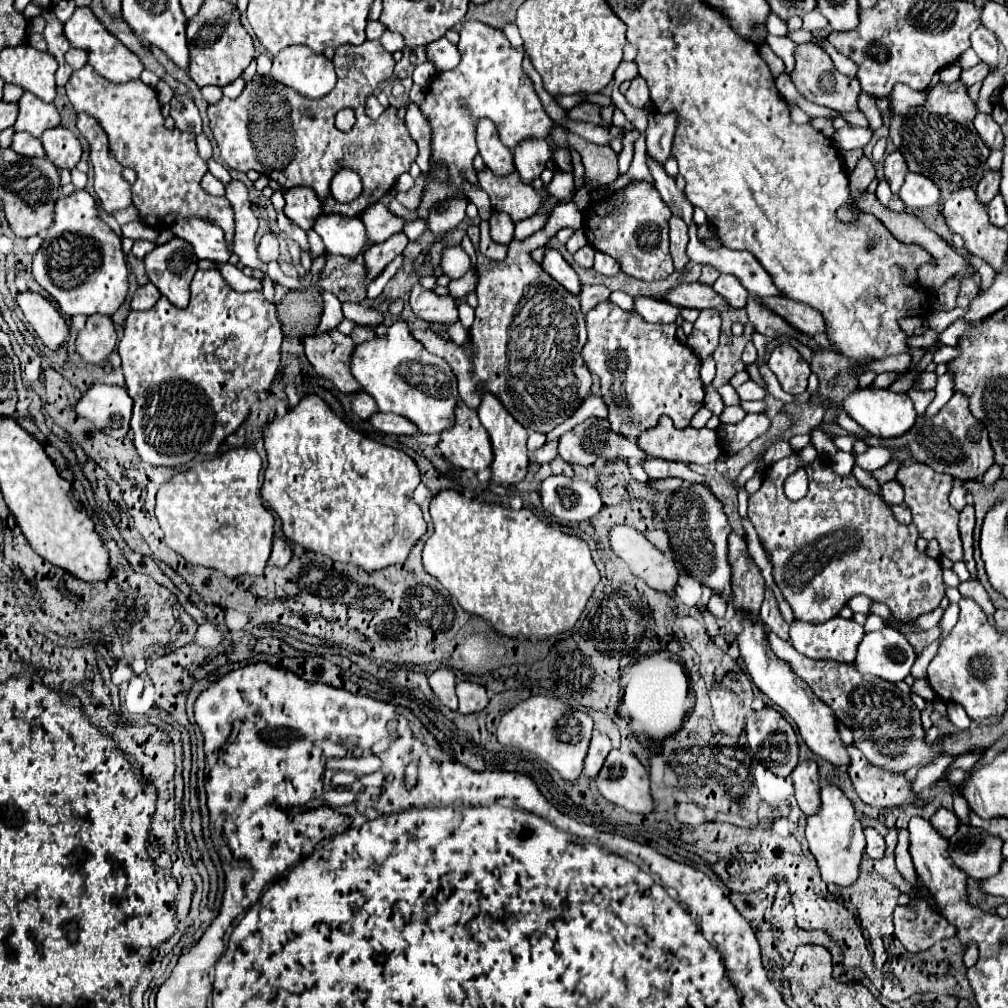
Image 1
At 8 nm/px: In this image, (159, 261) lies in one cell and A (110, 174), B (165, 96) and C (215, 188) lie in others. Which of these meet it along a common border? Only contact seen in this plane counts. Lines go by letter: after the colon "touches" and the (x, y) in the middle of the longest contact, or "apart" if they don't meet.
A: apart
B: apart
C: apart

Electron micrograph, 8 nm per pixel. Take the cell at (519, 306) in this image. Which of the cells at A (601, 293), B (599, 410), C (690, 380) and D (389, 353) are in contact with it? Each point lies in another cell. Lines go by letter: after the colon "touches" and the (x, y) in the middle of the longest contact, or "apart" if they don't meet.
A: touches (580, 305)
B: touches (570, 415)
C: touches (584, 345)
D: touches (443, 359)

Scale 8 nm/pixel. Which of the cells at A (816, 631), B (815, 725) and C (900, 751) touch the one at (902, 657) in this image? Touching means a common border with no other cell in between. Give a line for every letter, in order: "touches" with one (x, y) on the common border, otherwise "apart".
A: touches (857, 647)
B: apart
C: touches (872, 675)

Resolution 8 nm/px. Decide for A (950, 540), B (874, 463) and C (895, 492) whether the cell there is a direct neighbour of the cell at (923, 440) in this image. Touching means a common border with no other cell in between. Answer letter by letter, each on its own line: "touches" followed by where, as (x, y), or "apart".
A: touches (934, 469)
B: touches (880, 446)
C: apart

